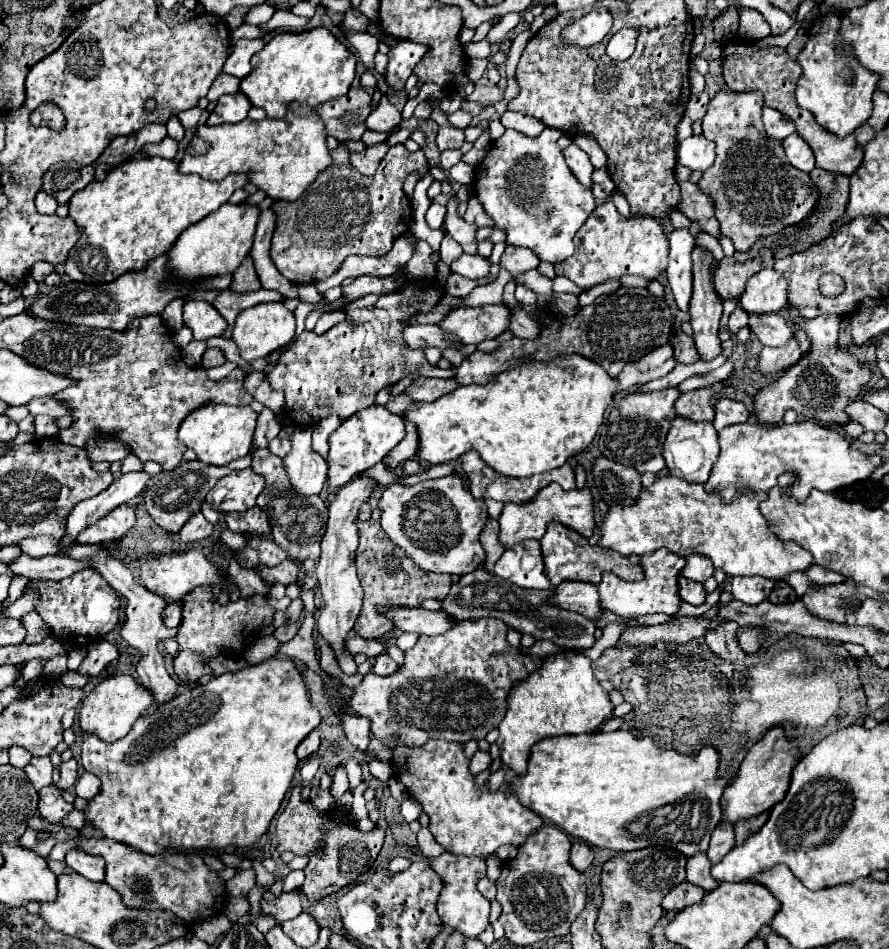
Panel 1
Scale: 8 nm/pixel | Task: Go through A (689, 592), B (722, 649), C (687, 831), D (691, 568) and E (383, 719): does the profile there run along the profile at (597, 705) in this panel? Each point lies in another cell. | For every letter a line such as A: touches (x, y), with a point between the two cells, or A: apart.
A: apart
B: apart
C: touches (546, 738)
D: apart
E: touches (514, 687)

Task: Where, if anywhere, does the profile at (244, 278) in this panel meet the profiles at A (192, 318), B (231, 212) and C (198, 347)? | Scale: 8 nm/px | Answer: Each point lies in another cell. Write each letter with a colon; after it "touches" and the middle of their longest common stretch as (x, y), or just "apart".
A: apart
B: touches (241, 263)
C: apart

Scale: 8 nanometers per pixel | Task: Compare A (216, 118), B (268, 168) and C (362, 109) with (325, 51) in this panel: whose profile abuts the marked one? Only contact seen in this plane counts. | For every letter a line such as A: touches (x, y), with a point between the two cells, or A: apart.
A: touches (246, 96)
B: touches (288, 106)
C: touches (334, 98)

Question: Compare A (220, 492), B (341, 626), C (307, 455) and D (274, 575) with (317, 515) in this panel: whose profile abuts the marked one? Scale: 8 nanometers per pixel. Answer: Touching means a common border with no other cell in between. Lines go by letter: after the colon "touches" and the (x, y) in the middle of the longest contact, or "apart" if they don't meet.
A: touches (264, 483)
B: touches (324, 534)
C: touches (291, 483)
D: touches (293, 560)

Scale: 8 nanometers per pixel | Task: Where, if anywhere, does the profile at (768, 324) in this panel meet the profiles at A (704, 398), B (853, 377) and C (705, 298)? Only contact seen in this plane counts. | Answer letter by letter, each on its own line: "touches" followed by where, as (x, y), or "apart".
A: apart
B: touches (789, 321)
C: apart

